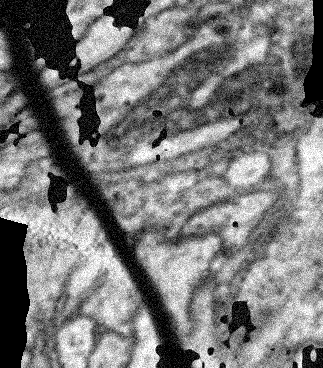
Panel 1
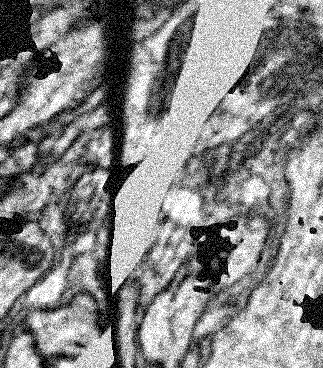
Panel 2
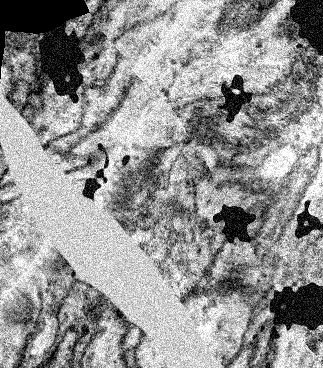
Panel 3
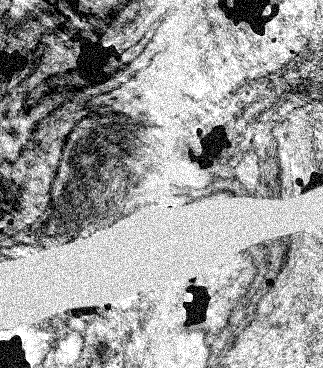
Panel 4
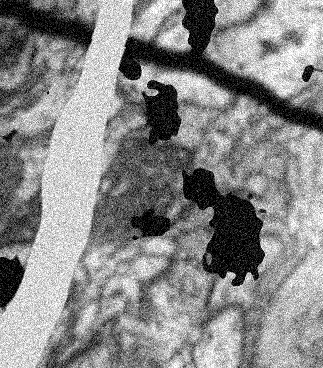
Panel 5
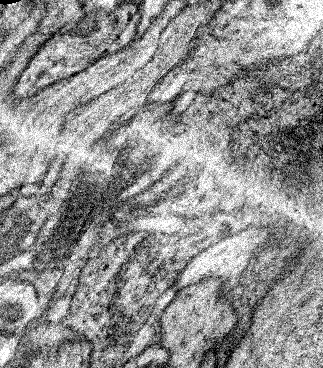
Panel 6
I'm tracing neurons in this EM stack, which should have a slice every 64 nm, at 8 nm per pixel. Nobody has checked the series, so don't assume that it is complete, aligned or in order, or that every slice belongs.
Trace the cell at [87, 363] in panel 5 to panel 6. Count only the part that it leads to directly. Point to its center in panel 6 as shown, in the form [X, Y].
[69, 364]

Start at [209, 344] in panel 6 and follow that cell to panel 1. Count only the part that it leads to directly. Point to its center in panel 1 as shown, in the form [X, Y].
[161, 279]

